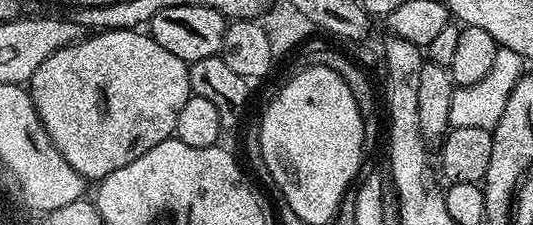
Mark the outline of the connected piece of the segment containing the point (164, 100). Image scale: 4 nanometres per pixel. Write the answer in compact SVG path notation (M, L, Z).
M139 29L102 30L84 37L81 42L75 42L72 46L58 48L58 52L54 52L54 56L47 58L34 72L30 83L30 93L32 103L36 106L38 116L46 128L50 140L58 148L58 152L66 160L66 164L70 164L70 168L74 168L74 172L78 172L85 180L92 180L92 178L99 180L110 172L130 164L130 160L138 160L138 156L145 154L151 146L162 144L175 135L178 112L182 112L182 104L186 104L186 100L193 95L188 68L189 63L178 60L178 56L173 56L171 52L166 52L166 48L162 48L162 44L155 42L152 35L147 32L141 32Z

